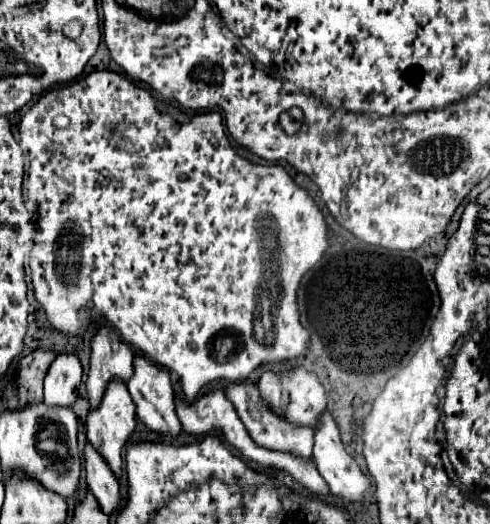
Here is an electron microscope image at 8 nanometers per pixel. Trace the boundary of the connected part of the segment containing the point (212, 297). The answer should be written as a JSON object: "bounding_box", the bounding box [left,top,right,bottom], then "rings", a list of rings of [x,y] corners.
{"bounding_box":[19,71,329,401],"rings":[[[93,71],[69,85],[47,91],[19,123],[19,141],[29,149],[29,201],[37,207],[35,243],[29,257],[31,279],[35,297],[45,309],[49,323],[67,333],[77,335],[89,323],[89,311],[93,315],[105,315],[113,323],[125,341],[135,345],[143,355],[157,365],[175,371],[181,379],[187,401],[193,401],[203,385],[225,379],[243,381],[255,367],[275,367],[305,353],[309,335],[299,323],[297,311],[297,287],[307,269],[311,269],[329,247],[327,225],[323,213],[315,201],[295,185],[289,173],[279,165],[253,165],[239,157],[229,145],[219,113],[169,113],[157,107],[157,99],[131,79],[115,71]]]}

